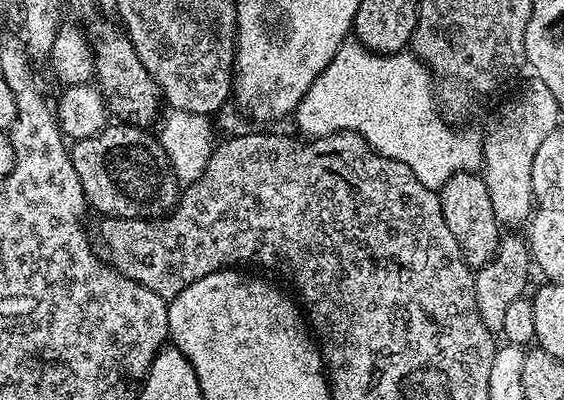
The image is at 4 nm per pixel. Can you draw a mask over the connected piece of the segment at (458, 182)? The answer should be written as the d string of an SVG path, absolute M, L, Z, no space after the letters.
M471 171L455 173L455 177L451 177L439 188L439 194L447 229L451 229L455 241L459 241L459 249L467 265L474 269L487 265L499 249L503 238L503 227L495 217L495 210L491 205L491 196L484 178Z

